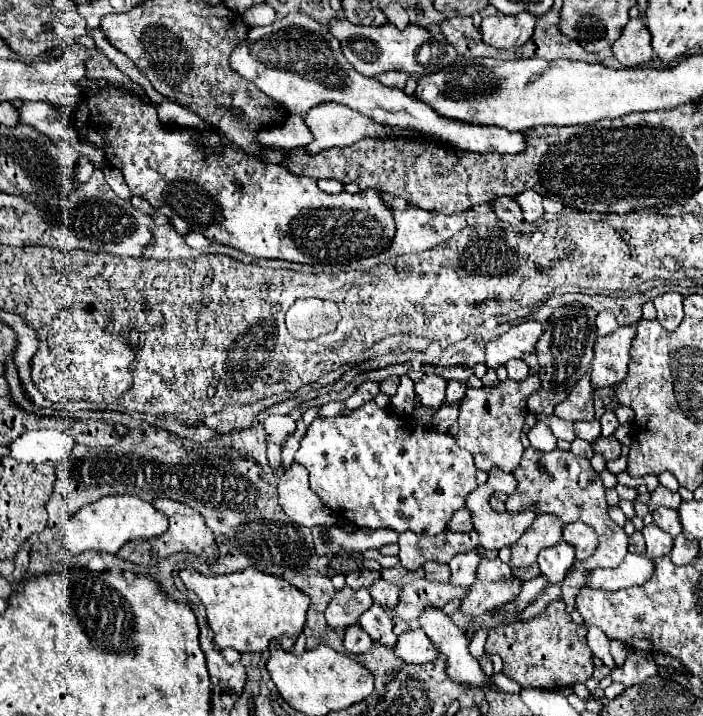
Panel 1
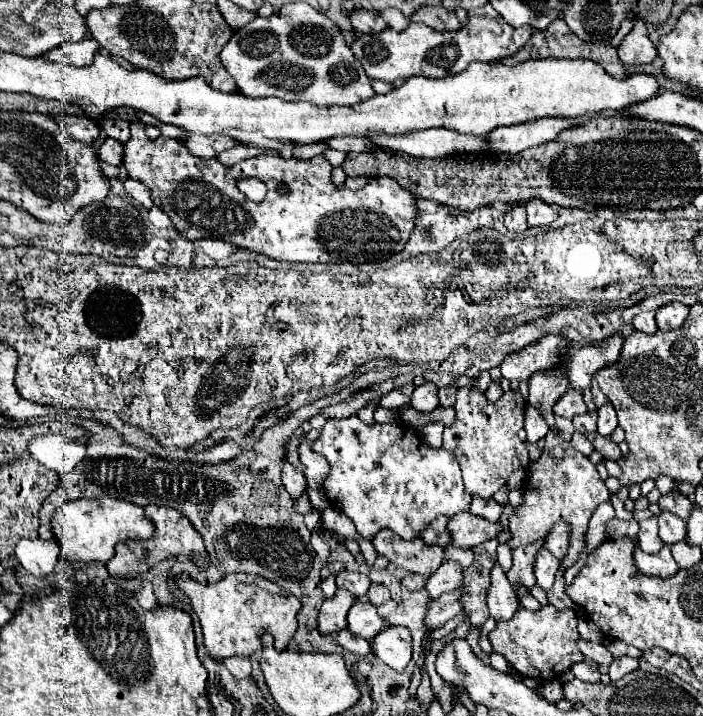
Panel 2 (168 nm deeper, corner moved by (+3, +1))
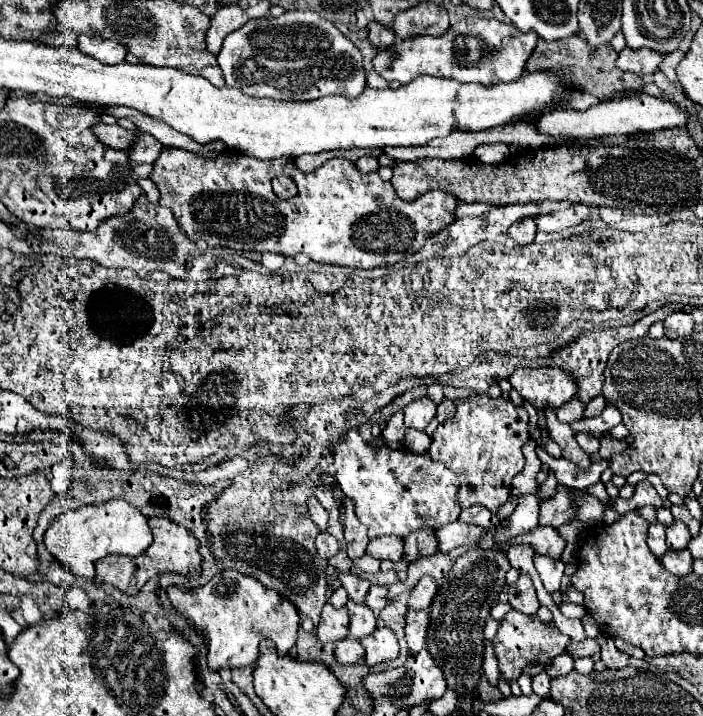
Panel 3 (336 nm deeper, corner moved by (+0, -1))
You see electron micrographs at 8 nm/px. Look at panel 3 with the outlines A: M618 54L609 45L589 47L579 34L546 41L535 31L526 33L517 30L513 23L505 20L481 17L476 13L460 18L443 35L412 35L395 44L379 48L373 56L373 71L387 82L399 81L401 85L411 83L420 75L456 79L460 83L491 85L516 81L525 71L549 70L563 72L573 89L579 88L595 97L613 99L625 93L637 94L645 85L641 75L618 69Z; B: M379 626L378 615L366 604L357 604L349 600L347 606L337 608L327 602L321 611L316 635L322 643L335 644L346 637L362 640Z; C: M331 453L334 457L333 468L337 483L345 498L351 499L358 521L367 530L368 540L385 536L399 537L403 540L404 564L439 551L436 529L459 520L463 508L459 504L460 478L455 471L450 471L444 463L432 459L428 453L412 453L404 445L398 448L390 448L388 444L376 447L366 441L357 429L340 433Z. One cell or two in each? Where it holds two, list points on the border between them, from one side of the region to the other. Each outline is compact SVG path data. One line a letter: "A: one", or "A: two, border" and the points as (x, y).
A: two, border (539, 38), (530, 56), (525, 61), (525, 70)
B: two, border (347, 606), (348, 621), (348, 636)
C: two, border (435, 530), (430, 527), (423, 527), (412, 531), (403, 540)

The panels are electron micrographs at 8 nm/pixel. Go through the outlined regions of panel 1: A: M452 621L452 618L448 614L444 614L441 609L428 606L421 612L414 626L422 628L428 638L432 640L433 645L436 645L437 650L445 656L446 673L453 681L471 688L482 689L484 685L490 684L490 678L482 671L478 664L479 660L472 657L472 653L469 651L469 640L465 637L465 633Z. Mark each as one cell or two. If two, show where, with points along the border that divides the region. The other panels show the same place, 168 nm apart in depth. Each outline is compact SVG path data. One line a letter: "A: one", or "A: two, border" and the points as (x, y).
A: one

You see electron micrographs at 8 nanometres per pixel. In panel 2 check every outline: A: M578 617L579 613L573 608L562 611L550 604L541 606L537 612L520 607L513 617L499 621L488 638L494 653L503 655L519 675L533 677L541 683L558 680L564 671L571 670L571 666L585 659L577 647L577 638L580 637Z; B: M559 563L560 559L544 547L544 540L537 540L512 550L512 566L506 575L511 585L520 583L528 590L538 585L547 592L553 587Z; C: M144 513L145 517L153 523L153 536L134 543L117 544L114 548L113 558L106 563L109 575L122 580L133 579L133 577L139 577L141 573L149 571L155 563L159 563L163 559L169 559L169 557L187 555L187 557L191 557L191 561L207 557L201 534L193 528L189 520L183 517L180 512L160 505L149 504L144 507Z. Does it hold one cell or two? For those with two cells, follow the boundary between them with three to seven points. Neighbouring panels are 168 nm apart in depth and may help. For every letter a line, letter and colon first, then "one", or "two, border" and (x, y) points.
A: one
B: two, border (543, 547), (536, 553), (533, 562), (533, 575), (536, 584)
C: one

